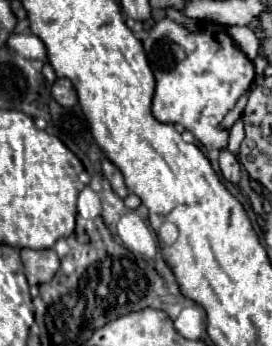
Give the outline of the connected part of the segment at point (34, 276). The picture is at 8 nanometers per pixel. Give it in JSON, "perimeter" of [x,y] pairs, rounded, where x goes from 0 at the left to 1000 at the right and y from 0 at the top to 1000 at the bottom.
{"perimeter":[[[81,720],[81,760],[110,841],[143,841],[143,824],[184,812],[221,772],[199,720]]]}

